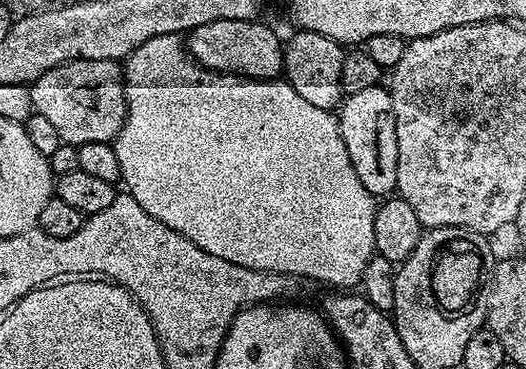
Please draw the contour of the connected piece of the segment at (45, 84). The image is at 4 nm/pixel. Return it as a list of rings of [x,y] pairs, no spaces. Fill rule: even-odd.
[[[75,60],[45,71],[30,85],[34,112],[45,116],[54,125],[62,144],[79,146],[83,143],[116,140],[126,119],[124,74],[120,64],[111,60]]]

